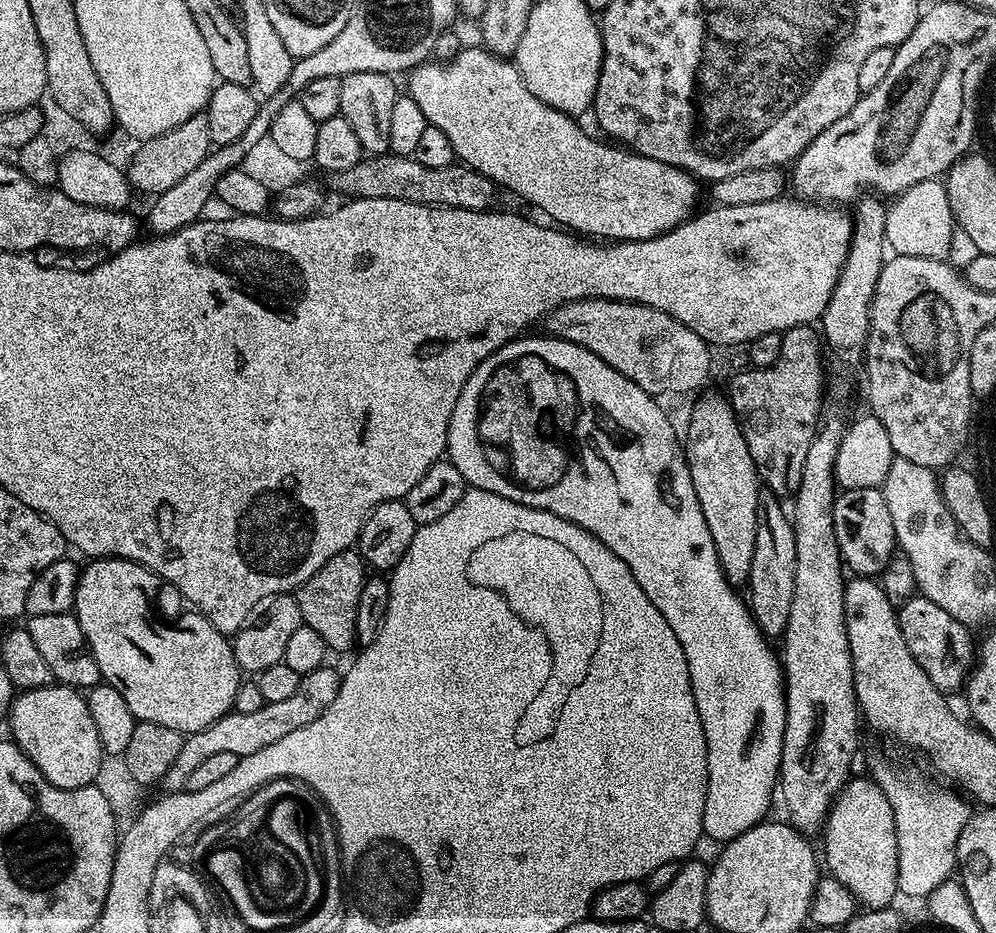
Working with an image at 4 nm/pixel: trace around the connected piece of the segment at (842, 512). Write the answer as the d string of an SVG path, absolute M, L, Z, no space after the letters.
M880 488L843 489L834 502L834 534L847 571L856 576L879 577L898 552L894 522L890 522L890 509Z

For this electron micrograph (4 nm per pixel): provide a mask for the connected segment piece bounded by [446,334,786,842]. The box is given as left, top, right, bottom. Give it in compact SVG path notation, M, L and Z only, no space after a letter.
M547 334L529 335L517 338L502 346L490 358L483 360L474 370L474 374L466 382L462 394L458 398L458 406L454 406L448 431L447 459L462 474L465 485L481 488L490 494L498 494L510 502L525 504L538 510L546 510L558 518L566 518L578 527L585 528L593 536L597 536L611 552L630 570L632 577L642 586L646 598L658 606L658 614L670 622L670 630L682 642L682 654L686 654L686 666L690 670L690 686L694 694L694 706L698 706L698 718L702 718L702 730L706 734L706 754L708 755L708 789L706 790L706 806L704 807L704 836L707 839L727 842L761 823L772 804L772 792L777 791L780 775L780 759L782 758L782 742L786 726L786 706L784 705L784 674L781 661L772 653L769 637L756 625L752 609L740 596L737 589L726 578L722 566L718 562L718 554L714 550L714 538L710 538L710 530L706 530L706 518L702 518L702 506L698 506L698 494L694 494L694 482L690 482L690 470L684 457L681 437L676 436L668 416L659 408L657 401L649 396L646 390L634 386L630 378L618 374L614 366L606 366L598 354L590 354L582 346L574 342L557 340Z

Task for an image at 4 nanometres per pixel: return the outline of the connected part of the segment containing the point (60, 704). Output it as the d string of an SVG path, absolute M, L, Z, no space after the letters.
M53 682L21 691L12 701L6 723L12 727L11 739L54 786L81 788L97 783L100 763L105 763L106 757L98 742L94 718L90 718L87 699L77 689Z

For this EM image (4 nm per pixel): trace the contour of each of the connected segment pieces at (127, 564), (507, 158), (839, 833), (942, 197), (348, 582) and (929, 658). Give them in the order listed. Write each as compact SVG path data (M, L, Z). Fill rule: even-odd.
M101 556L87 561L80 570L78 586L76 587L76 603L74 605L74 614L78 618L78 626L82 626L82 634L86 638L88 648L94 654L98 662L98 670L103 683L114 686L122 698L126 698L126 706L136 716L137 721L158 722L158 726L170 726L170 730L178 730L182 734L197 732L206 726L210 726L218 718L222 718L226 713L233 711L238 686L242 682L242 673L240 667L236 664L236 659L232 653L232 646L229 637L225 633L219 632L216 627L206 619L200 612L187 610L177 618L176 624L163 624L158 617L152 616L152 599L159 594L162 589L162 581L155 572L151 572L146 566L142 566L133 560L123 560L117 556Z
M483 46L477 48L461 47L455 57L447 62L425 62L417 64L411 69L410 75L407 77L408 88L407 95L414 98L414 102L418 102L422 114L426 114L428 123L438 126L438 130L442 130L442 134L446 134L446 138L450 138L450 146L454 146L457 161L461 164L467 164L476 172L481 172L484 176L491 178L492 183L501 189L509 188L516 196L521 196L528 204L533 204L536 208L541 208L549 221L555 222L560 226L567 226L573 233L579 234L584 238L603 238L608 242L619 242L622 240L649 240L655 236L666 234L672 228L676 228L679 224L684 223L697 211L696 199L700 196L701 185L695 176L691 176L688 172L683 172L681 168L670 166L666 162L658 162L654 158L646 158L639 156L637 152L631 151L623 146L617 146L612 142L605 142L603 139L595 140L592 136L587 136L578 125L575 124L573 117L567 112L559 112L550 106L543 104L540 99L530 91L526 86L526 82L520 76L520 70L516 67L511 59L495 56L493 52L489 52Z
M849 779L832 804L828 823L822 829L822 860L826 868L828 863L827 871L830 875L838 878L838 882L842 882L842 886L846 886L846 890L850 890L850 894L854 894L854 898L861 905L868 908L886 908L898 896L898 834L894 826L894 810L886 794L882 794L882 790L876 785L875 779L856 779Z
M939 179L915 183L887 207L887 247L897 256L947 259L956 223L950 210L947 185Z
M349 550L334 554L334 558L318 570L318 574L295 589L294 595L302 610L304 624L318 630L331 651L333 648L336 652L344 652L356 644L356 599L358 594L362 594L365 579L366 565L360 559L359 551Z
M919 594L909 598L897 609L897 620L906 648L936 688L945 694L959 687L961 689L976 660L976 644L974 640L972 642L969 627Z

